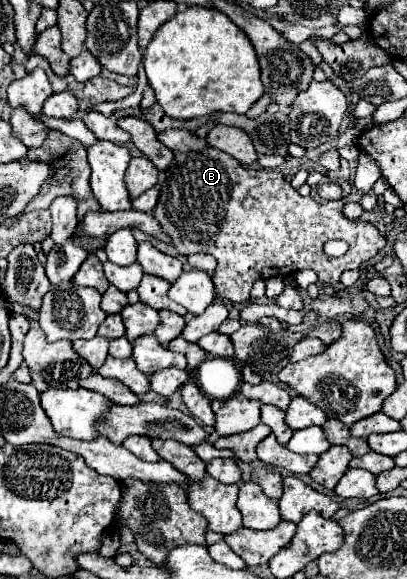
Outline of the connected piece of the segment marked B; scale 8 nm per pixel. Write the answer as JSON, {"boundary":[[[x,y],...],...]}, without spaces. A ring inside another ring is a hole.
{"boundary":[[[204,148],[200,152],[174,152],[174,160],[166,170],[166,180],[160,184],[160,198],[154,208],[154,218],[160,222],[162,230],[172,238],[178,254],[208,252],[218,260],[212,282],[216,296],[228,302],[246,302],[250,288],[256,280],[270,276],[290,276],[302,268],[310,268],[318,274],[318,282],[326,286],[336,286],[344,270],[360,268],[378,250],[384,248],[386,238],[376,230],[374,224],[362,220],[348,220],[342,216],[342,200],[316,202],[312,196],[300,196],[290,182],[276,170],[254,170],[236,162],[232,156],[216,150]],[[326,240],[344,240],[350,248],[340,258],[330,258],[324,252]]]}

